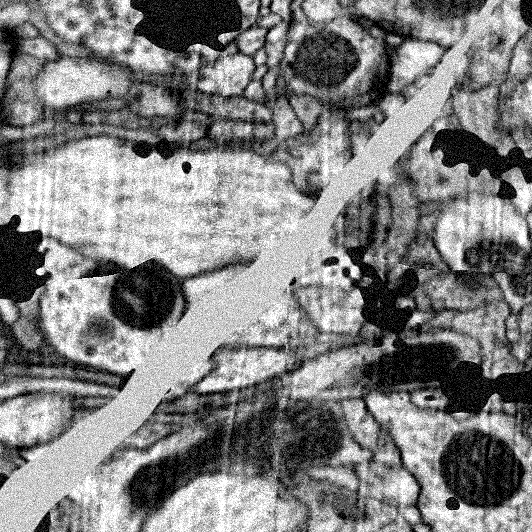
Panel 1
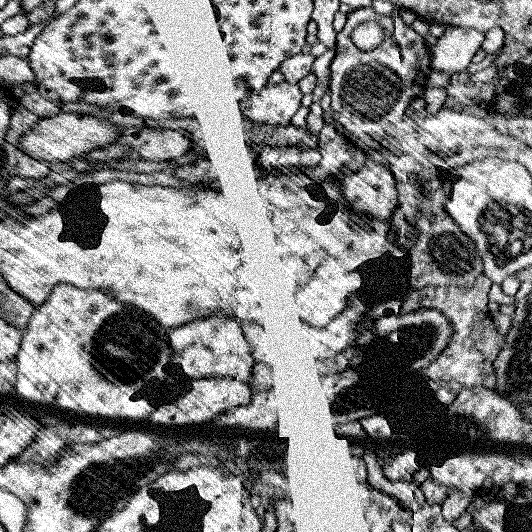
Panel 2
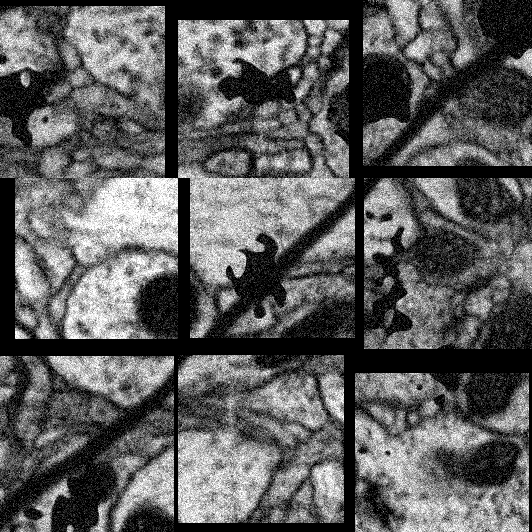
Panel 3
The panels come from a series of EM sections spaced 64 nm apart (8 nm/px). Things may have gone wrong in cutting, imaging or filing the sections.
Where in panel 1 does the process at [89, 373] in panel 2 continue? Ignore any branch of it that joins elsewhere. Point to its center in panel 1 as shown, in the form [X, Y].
[101, 313]

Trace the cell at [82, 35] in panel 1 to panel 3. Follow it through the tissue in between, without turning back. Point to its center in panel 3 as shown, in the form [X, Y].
[188, 47]

